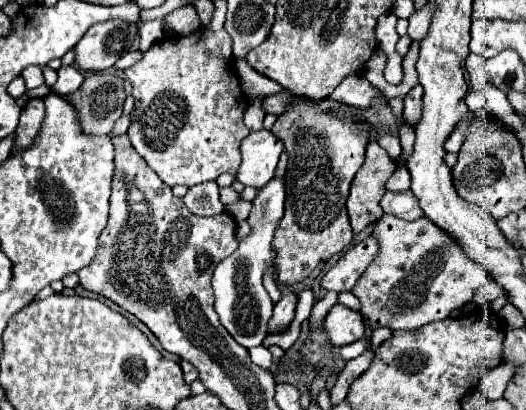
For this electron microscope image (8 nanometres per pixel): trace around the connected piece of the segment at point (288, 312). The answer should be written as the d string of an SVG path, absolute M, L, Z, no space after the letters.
M290 292L286 296L282 296L282 300L274 306L274 316L272 316L272 322L270 322L270 332L276 332L280 328L286 328L292 318L294 318L294 310L296 310L296 304L298 304L298 294Z

